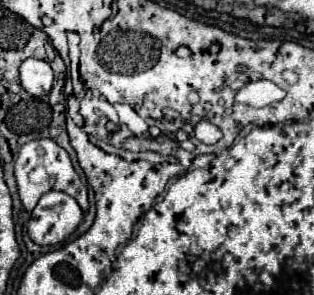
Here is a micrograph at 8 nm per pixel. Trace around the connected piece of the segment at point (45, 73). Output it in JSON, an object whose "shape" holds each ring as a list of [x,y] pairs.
{"shape":[[[39,58],[23,60],[19,74],[21,74],[21,86],[31,96],[41,98],[41,96],[49,94],[49,90],[53,86],[53,70],[45,60],[39,60]]]}

